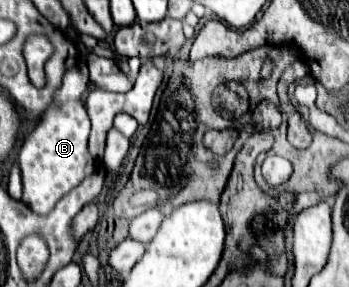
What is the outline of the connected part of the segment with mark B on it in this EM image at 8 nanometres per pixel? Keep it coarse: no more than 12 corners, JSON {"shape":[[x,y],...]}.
{"shape":[[86,63],[19,151],[23,203],[49,215],[95,171]]}

